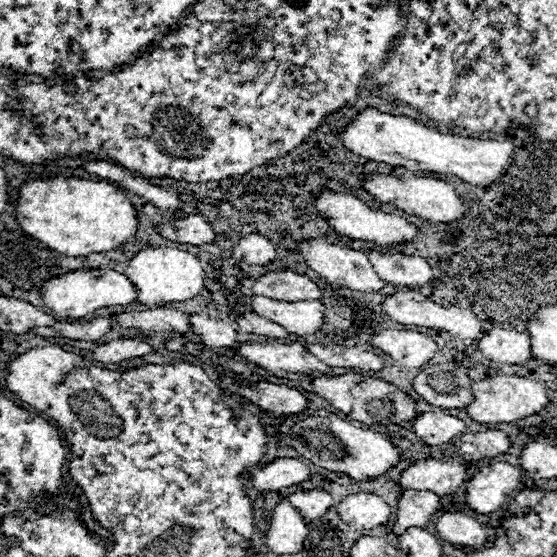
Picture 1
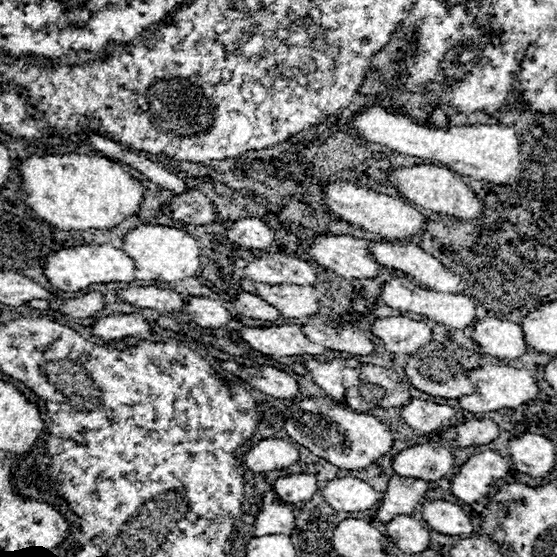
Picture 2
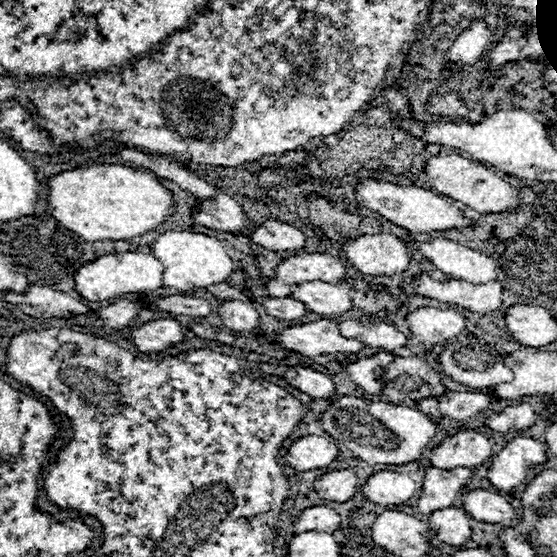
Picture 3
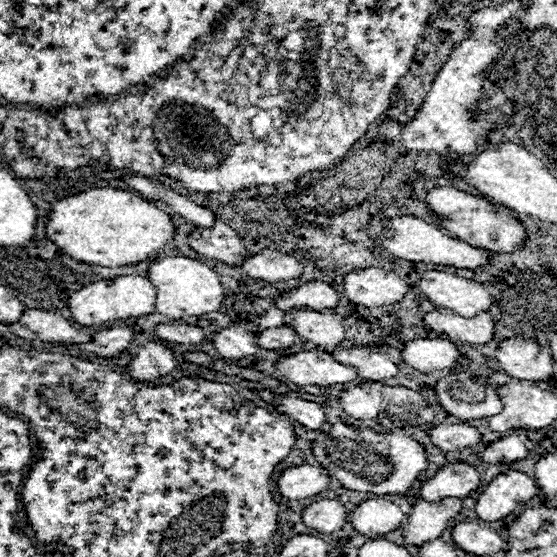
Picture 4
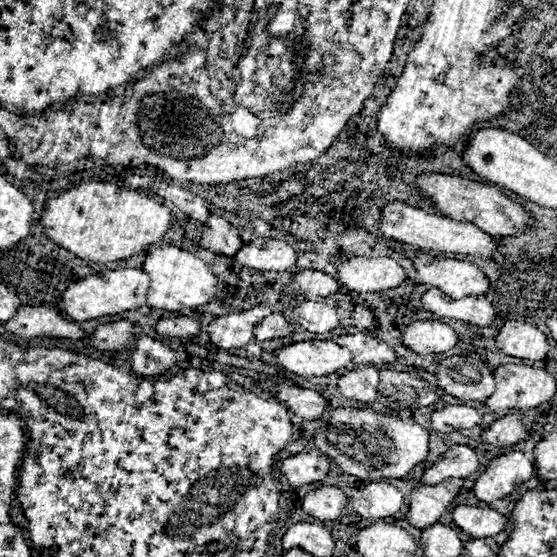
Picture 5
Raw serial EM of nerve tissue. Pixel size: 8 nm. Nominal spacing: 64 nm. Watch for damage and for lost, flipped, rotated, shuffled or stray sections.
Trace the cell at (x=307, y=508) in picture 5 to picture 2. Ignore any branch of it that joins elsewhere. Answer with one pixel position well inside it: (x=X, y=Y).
(x=299, y=489)

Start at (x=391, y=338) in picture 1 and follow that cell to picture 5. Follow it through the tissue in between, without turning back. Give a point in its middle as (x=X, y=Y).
(x=423, y=337)

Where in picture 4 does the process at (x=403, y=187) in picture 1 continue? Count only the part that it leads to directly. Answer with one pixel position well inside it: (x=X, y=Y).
(x=472, y=220)

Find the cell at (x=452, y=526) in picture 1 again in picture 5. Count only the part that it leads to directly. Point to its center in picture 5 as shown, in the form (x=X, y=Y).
(x=480, y=523)

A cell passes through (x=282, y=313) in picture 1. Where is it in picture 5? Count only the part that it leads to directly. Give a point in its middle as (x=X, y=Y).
(x=319, y=318)

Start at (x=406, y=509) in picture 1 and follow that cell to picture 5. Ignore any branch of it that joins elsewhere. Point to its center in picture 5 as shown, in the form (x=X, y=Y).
(x=427, y=504)

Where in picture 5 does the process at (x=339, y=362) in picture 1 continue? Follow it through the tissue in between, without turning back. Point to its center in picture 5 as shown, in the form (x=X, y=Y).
(x=367, y=349)

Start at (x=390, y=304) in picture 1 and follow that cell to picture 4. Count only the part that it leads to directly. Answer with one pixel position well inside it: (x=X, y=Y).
(x=481, y=330)

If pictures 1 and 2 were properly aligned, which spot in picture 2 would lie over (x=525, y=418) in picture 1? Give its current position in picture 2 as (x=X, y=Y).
(x=510, y=405)

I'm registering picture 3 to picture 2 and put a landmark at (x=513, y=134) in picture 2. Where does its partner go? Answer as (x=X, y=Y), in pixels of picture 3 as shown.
(x=527, y=117)

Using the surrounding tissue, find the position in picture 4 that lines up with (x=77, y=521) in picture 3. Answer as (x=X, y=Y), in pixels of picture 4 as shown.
(x=60, y=542)

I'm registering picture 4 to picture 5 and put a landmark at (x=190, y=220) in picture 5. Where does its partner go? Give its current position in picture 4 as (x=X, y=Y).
(x=204, y=232)

